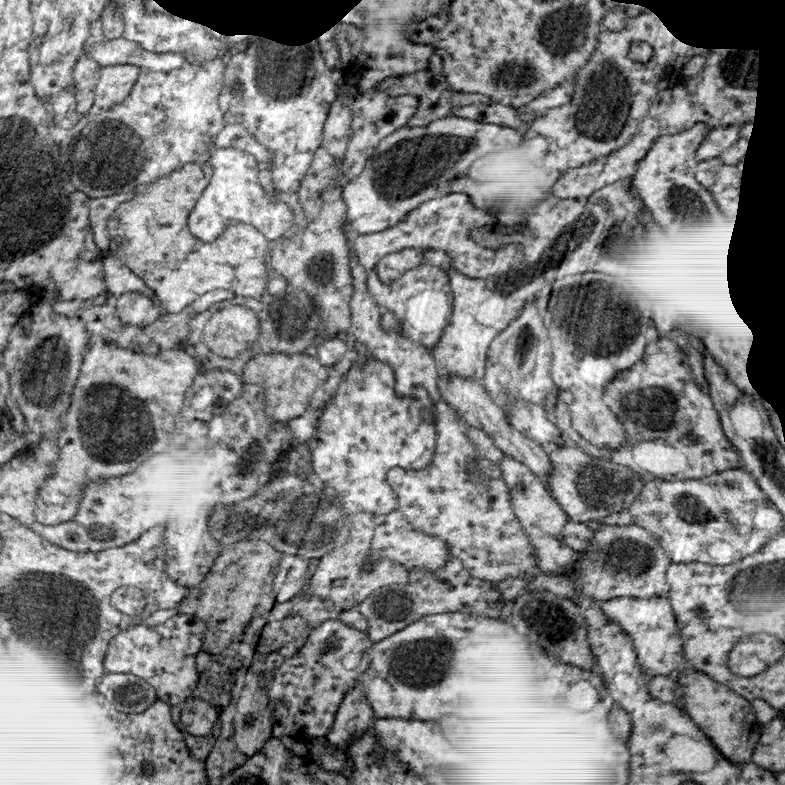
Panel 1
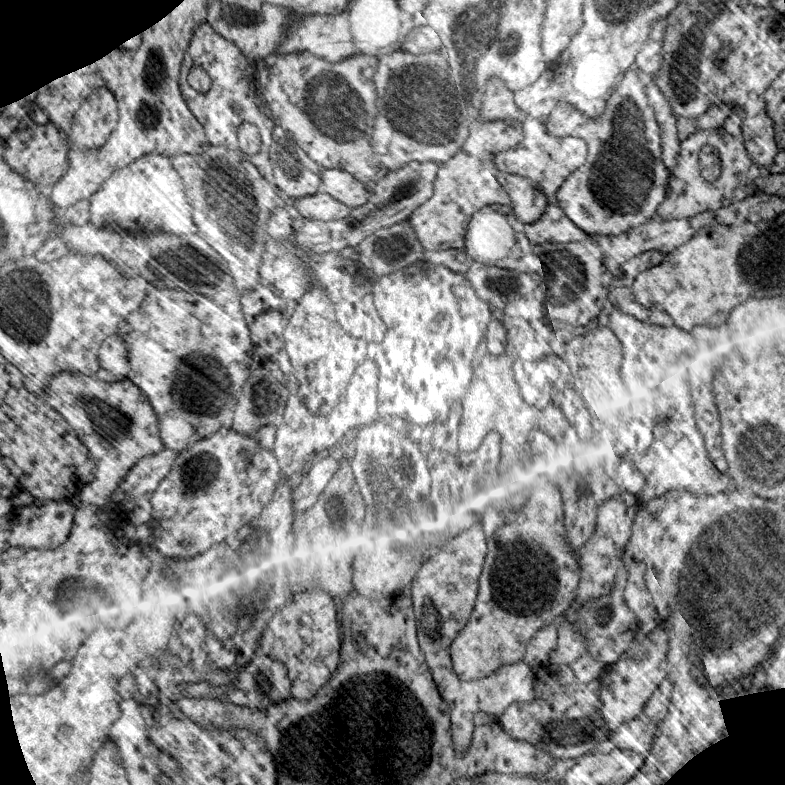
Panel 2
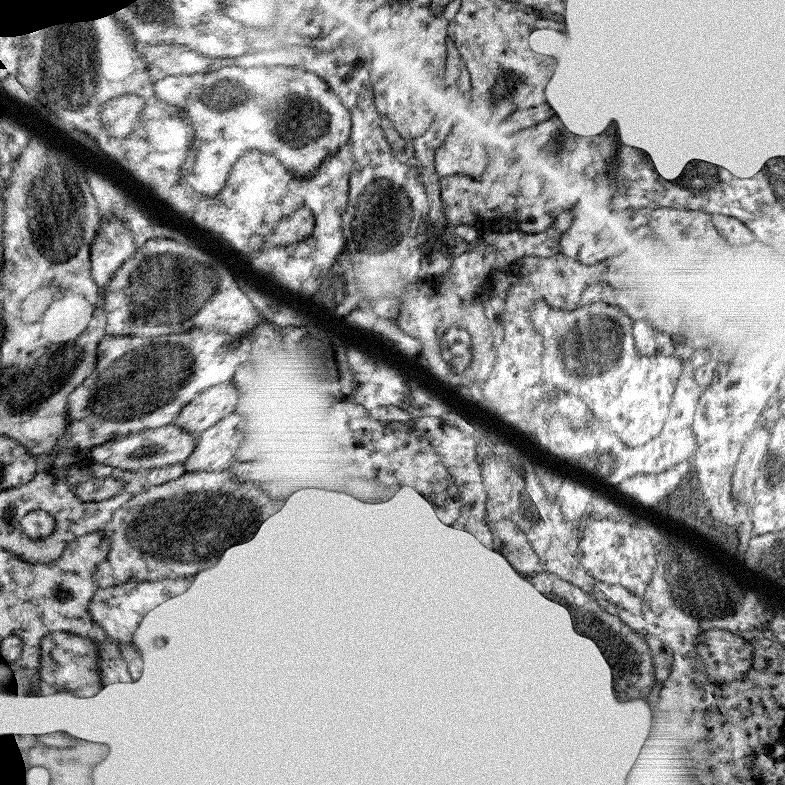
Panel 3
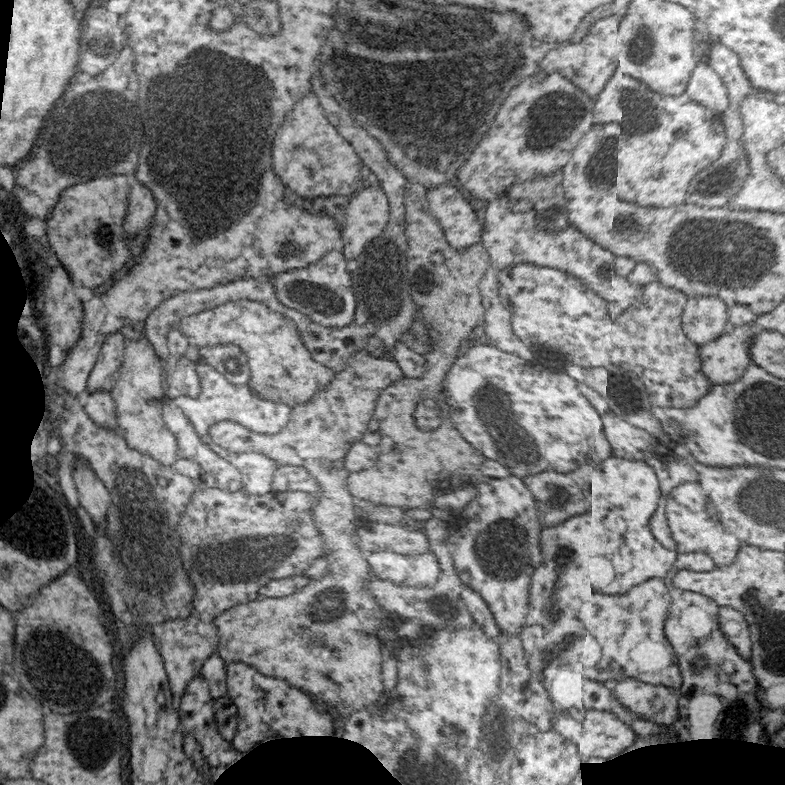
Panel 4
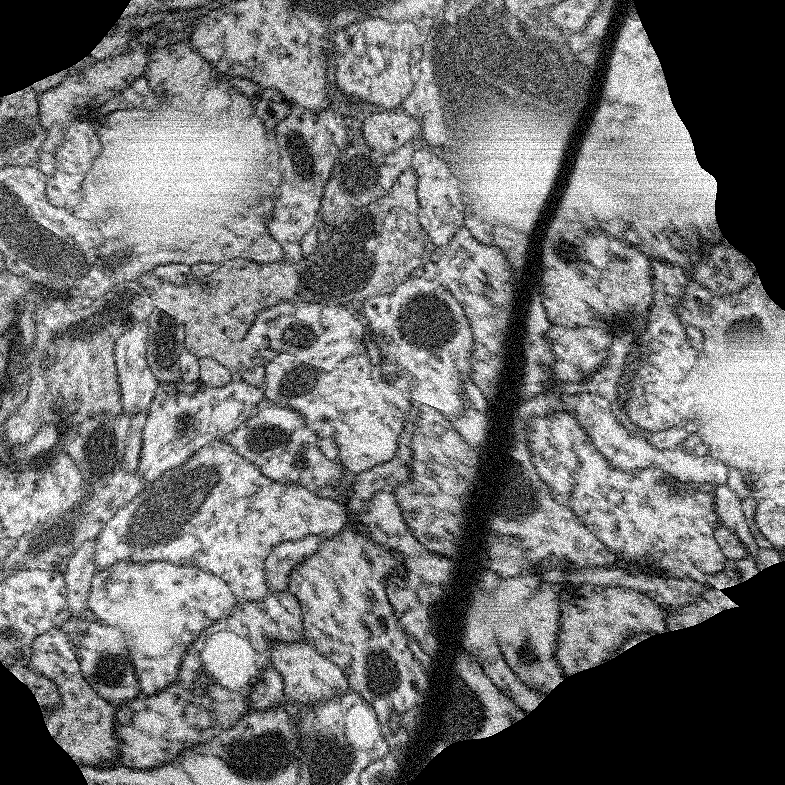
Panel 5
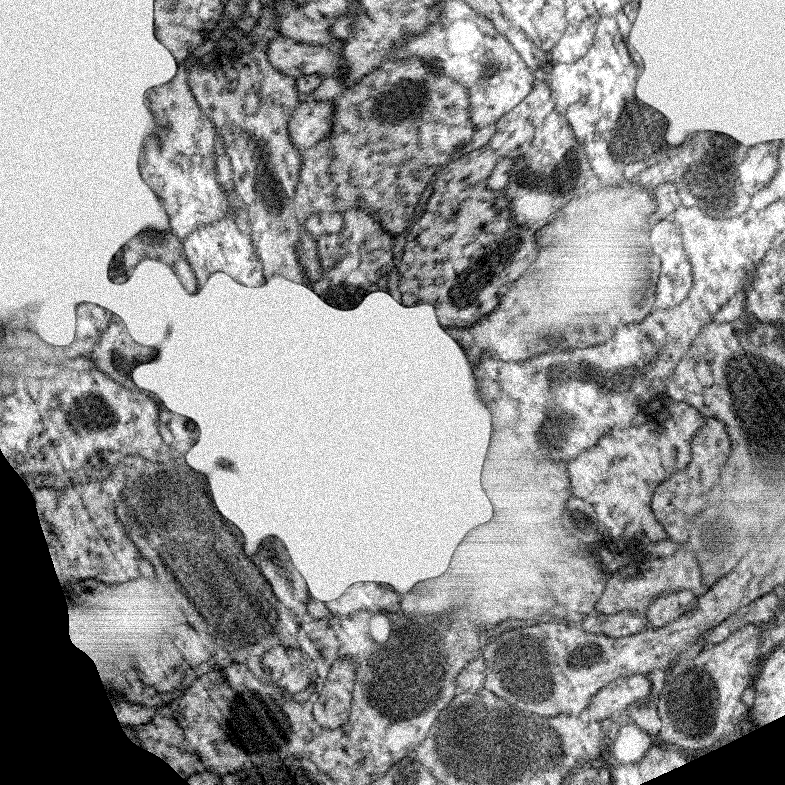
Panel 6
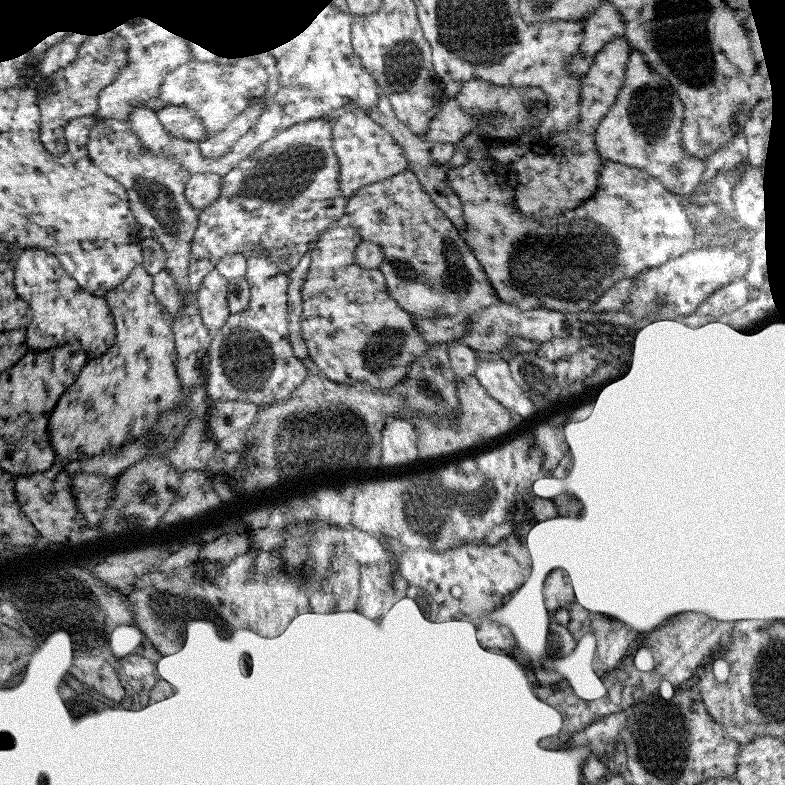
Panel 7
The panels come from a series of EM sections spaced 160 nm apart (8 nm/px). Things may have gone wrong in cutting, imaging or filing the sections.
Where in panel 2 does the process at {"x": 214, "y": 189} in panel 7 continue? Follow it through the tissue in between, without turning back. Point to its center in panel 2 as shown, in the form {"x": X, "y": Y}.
{"x": 325, "y": 207}

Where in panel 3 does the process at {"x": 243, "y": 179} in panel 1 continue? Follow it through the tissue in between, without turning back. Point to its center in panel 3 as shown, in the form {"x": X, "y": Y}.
{"x": 460, "y": 151}

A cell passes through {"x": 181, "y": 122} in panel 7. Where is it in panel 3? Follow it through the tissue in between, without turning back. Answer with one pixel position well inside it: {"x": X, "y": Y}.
{"x": 209, "y": 408}

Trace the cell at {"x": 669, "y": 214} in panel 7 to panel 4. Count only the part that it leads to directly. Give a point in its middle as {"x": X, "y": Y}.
{"x": 606, "y": 512}

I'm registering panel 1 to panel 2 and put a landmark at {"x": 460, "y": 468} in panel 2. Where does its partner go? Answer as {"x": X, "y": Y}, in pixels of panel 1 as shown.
{"x": 257, "y": 444}

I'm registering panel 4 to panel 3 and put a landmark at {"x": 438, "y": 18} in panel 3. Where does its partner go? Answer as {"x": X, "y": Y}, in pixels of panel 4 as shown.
{"x": 385, "y": 701}

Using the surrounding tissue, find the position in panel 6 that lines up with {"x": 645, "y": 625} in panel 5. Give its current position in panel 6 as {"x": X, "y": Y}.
{"x": 169, "y": 3}

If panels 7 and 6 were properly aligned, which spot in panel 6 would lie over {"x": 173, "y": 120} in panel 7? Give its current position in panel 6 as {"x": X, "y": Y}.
{"x": 264, "y": 46}

